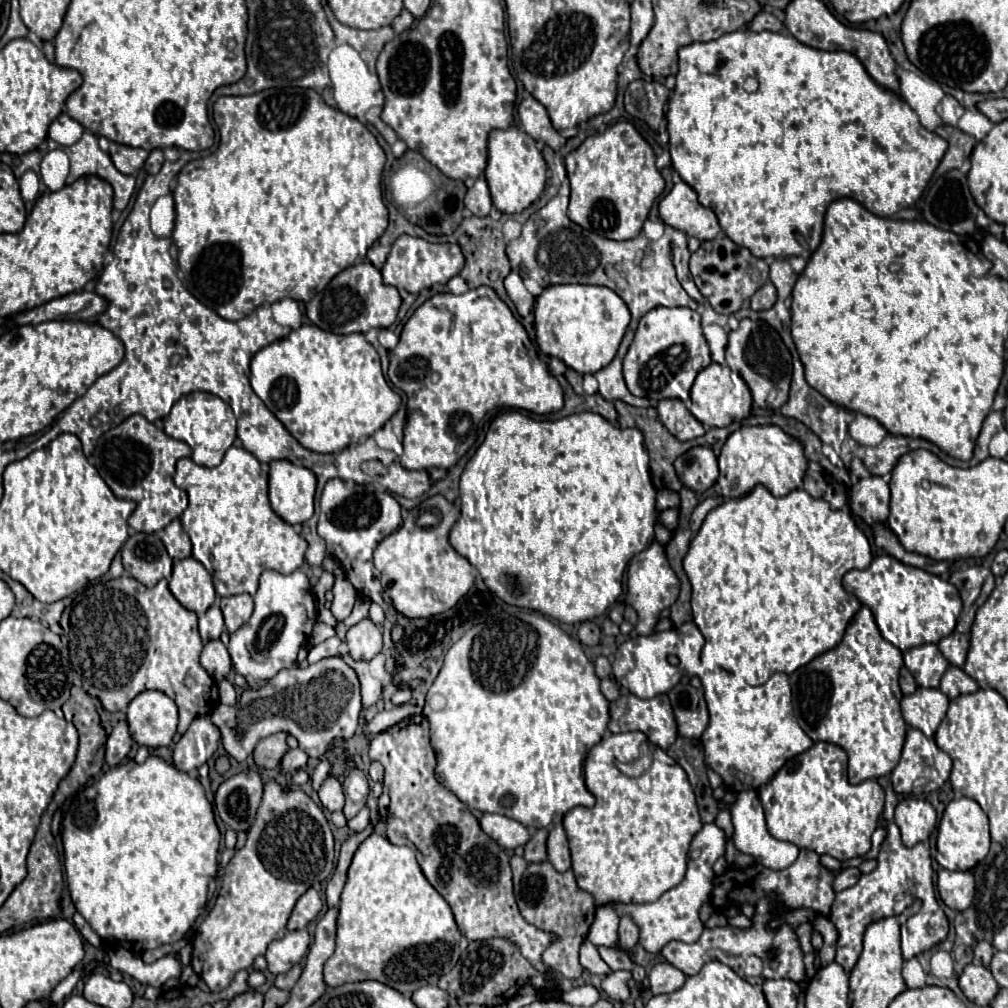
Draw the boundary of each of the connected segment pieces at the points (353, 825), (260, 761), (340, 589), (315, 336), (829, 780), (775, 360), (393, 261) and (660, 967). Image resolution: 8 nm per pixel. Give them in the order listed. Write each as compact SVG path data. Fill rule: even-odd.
M365 806L355 818L351 818L347 822L347 828L349 828L349 832L361 832L367 828L367 824L369 824L369 808Z
M283 732L263 738L263 740L255 746L255 752L253 752L255 764L261 766L261 768L277 768L277 766L279 766L279 760L281 760L283 754L287 752L285 738L287 738L287 734L283 734Z
M337 574L335 576L335 584L333 584L333 602L331 602L331 614L335 616L335 620L345 620L351 610L353 610L353 604L357 600L357 592L353 588L353 584L343 576L343 574Z
M303 324L251 358L255 394L307 450L331 454L373 436L401 406L401 396L383 378L379 354L365 336L339 336Z
M815 742L807 752L789 760L771 782L759 788L759 798L765 798L765 822L773 838L791 842L799 848L813 850L817 854L829 854L843 862L845 858L865 856L871 850L871 834L879 826L885 794L877 780L865 780L857 786L847 782L847 754L843 748L829 742Z
M743 318L737 330L729 332L729 342L725 348L725 362L733 372L739 372L747 382L753 402L759 408L775 410L787 402L789 384L791 384L791 354L783 344L775 328L763 320Z
M403 234L393 242L391 252L381 268L381 274L385 284L417 294L419 290L429 288L433 284L447 284L455 274L461 272L463 264L465 264L465 258L459 244L431 244L423 238Z
M661 962L655 964L649 972L649 984L651 984L651 992L653 994L665 994L665 992L675 992L685 984L685 974L675 968L669 962Z

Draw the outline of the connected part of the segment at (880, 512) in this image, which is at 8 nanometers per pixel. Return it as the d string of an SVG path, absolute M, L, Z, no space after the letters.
M881 476L861 478L849 492L851 514L875 526L889 516L889 484Z

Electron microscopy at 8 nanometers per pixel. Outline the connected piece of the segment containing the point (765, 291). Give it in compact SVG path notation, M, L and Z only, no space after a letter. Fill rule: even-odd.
M765 282L753 296L751 296L751 310L767 310L775 304L775 286L771 282Z

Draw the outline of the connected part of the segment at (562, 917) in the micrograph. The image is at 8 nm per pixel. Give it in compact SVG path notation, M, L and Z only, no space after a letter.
M513 856L511 870L513 870L515 898L523 918L529 924L537 926L539 930L555 934L559 940L559 942L551 942L549 948L543 952L543 962L565 978L579 978L583 972L579 964L579 946L587 938L589 926L595 918L593 896L577 886L571 870L561 874L547 860L533 864L533 862L525 862L523 856Z

